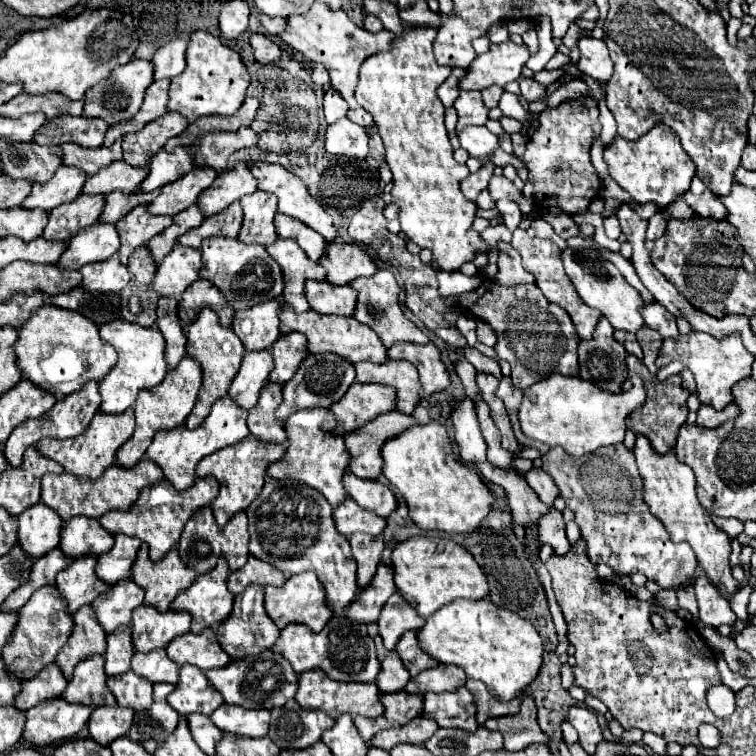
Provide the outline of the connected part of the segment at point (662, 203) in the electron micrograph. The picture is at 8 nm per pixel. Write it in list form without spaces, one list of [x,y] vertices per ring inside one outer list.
[[[663,123],[655,125],[649,133],[645,133],[637,141],[625,141],[623,137],[615,137],[613,145],[605,149],[603,159],[609,167],[609,175],[613,181],[631,195],[637,203],[655,203],[659,209],[665,209],[669,203],[687,193],[691,179],[695,175],[695,165],[683,153],[679,137]]]

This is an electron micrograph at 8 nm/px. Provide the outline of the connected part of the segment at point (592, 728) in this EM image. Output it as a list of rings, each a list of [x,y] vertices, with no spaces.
[[[573,705],[569,709],[567,721],[577,729],[577,733],[579,733],[579,745],[589,755],[593,755],[597,745],[599,745],[599,741],[603,741],[601,727],[597,723],[597,715],[591,709],[587,709],[585,705]]]

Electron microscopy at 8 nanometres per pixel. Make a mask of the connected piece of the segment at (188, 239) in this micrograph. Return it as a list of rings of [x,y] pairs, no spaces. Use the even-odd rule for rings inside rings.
[[[235,201],[225,211],[207,217],[199,227],[187,231],[183,237],[179,237],[179,243],[197,249],[203,239],[213,237],[213,235],[237,237],[239,229],[241,229],[241,221],[243,221],[243,211],[241,211],[239,201]]]

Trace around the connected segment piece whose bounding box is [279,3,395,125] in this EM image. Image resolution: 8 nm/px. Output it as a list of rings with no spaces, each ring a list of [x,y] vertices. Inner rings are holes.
[[[313,3],[311,9],[303,15],[291,15],[287,17],[287,25],[285,29],[279,33],[279,37],[289,43],[295,51],[299,51],[305,59],[309,61],[321,61],[329,75],[331,75],[331,83],[333,87],[341,93],[341,97],[349,103],[349,113],[347,117],[359,125],[373,125],[373,117],[355,101],[355,85],[359,81],[359,67],[363,65],[363,61],[379,51],[387,51],[391,47],[391,41],[395,39],[395,35],[387,29],[381,29],[379,33],[369,33],[365,29],[359,29],[347,15],[343,9],[333,11],[327,9],[327,5],[323,3]]]

